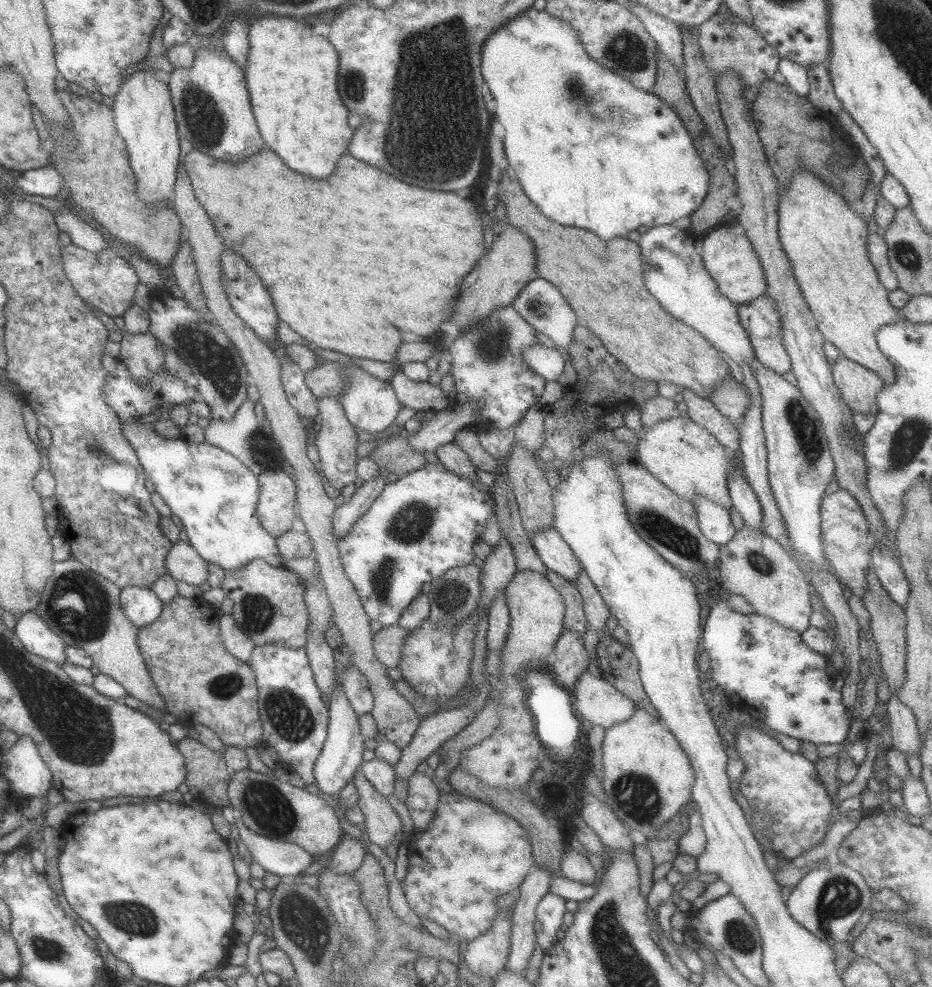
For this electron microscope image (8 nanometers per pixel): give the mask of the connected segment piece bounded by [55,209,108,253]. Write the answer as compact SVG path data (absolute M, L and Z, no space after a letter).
M70 209L56 212L55 222L58 230L66 232L70 236L71 242L80 248L97 253L108 247L108 242L102 237L102 233L87 224L86 221L72 214Z

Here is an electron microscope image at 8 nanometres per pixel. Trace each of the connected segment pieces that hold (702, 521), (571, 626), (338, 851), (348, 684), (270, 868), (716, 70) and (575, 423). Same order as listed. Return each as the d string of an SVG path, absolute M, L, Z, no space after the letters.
M696 497L693 505L697 512L697 523L708 540L721 546L734 536L737 530L732 525L728 510L704 497Z
M547 570L548 580L559 590L565 602L565 620L563 624L568 630L578 632L582 636L586 633L588 622L583 609L583 602L577 586L553 570Z
M346 836L331 852L331 860L323 869L330 867L340 874L353 872L360 868L370 850L363 842Z
M351 666L349 677L344 678L341 683L346 698L358 716L374 709L374 694L370 690L367 676L356 669L356 666Z
M236 817L235 825L253 860L267 872L282 878L294 878L302 875L303 870L317 858L293 842L274 840L256 834L241 818Z
M720 10L702 24L699 24L698 28L697 42L700 43L699 47L701 48L699 51L703 56L705 65L708 65L709 71L712 72L716 84L717 76L723 75L726 71L734 71L740 77L741 83L748 88L758 87L763 80L772 80L774 74L776 74L781 59L779 52L764 40L764 37L756 31L755 27L746 25L732 12L731 14L725 14L723 10Z
M576 325L573 331L573 341L568 345L564 353L566 360L568 359L568 362L570 362L574 370L576 370L577 380L574 385L566 386L562 399L544 406L544 440L540 448L535 450L534 456L535 463L543 471L547 470L547 468L551 468L552 470L561 472L564 468L570 467L574 463L572 452L574 452L576 448L581 448L592 432L605 430L600 425L600 419L605 415L616 413L616 410L623 405L641 406L646 400L659 394L656 381L634 376L634 374L629 371L628 367L624 366L623 363L606 350L601 340L590 329Z

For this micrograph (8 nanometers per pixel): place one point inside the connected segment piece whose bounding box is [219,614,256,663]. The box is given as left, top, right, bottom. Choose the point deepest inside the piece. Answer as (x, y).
(235, 640)

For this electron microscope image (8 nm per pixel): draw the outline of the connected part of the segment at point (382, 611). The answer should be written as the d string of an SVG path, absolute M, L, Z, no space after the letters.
M426 463L421 469L386 483L372 506L352 526L351 532L336 538L339 555L347 577L352 581L363 607L382 626L398 624L400 613L419 595L424 582L431 582L445 570L472 564L473 546L482 540L482 532L493 513L491 488L480 478L461 477L442 463Z

